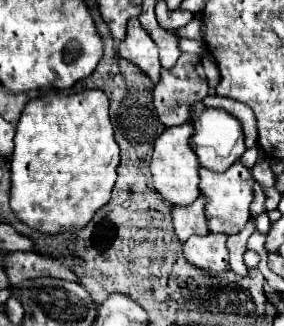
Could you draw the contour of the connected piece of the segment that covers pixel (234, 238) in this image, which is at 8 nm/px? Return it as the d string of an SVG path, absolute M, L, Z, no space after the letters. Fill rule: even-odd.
M252 217L252 219L248 221L248 225L246 225L240 233L228 237L228 243L226 243L226 247L228 247L228 251L230 251L230 265L228 265L228 267L230 267L234 273L240 273L240 275L246 275L246 273L248 273L248 267L246 267L246 263L244 263L244 251L246 251L248 237L250 237L254 231L256 231L256 219Z

